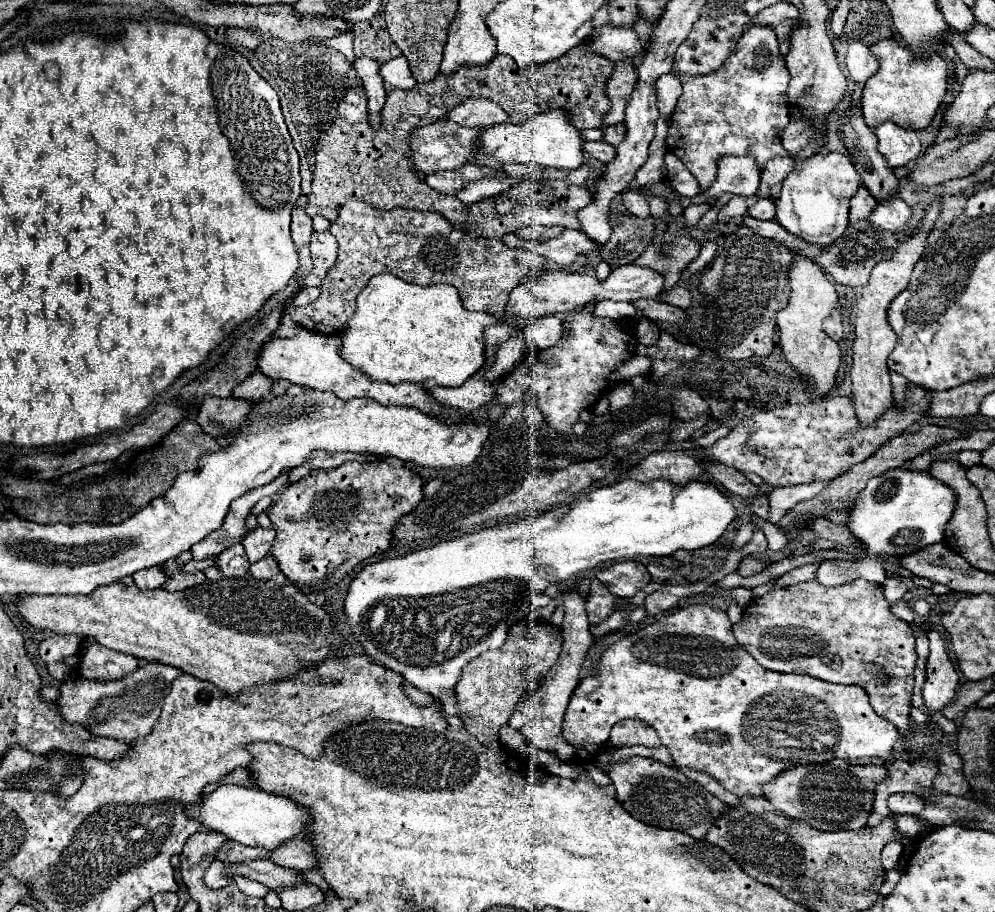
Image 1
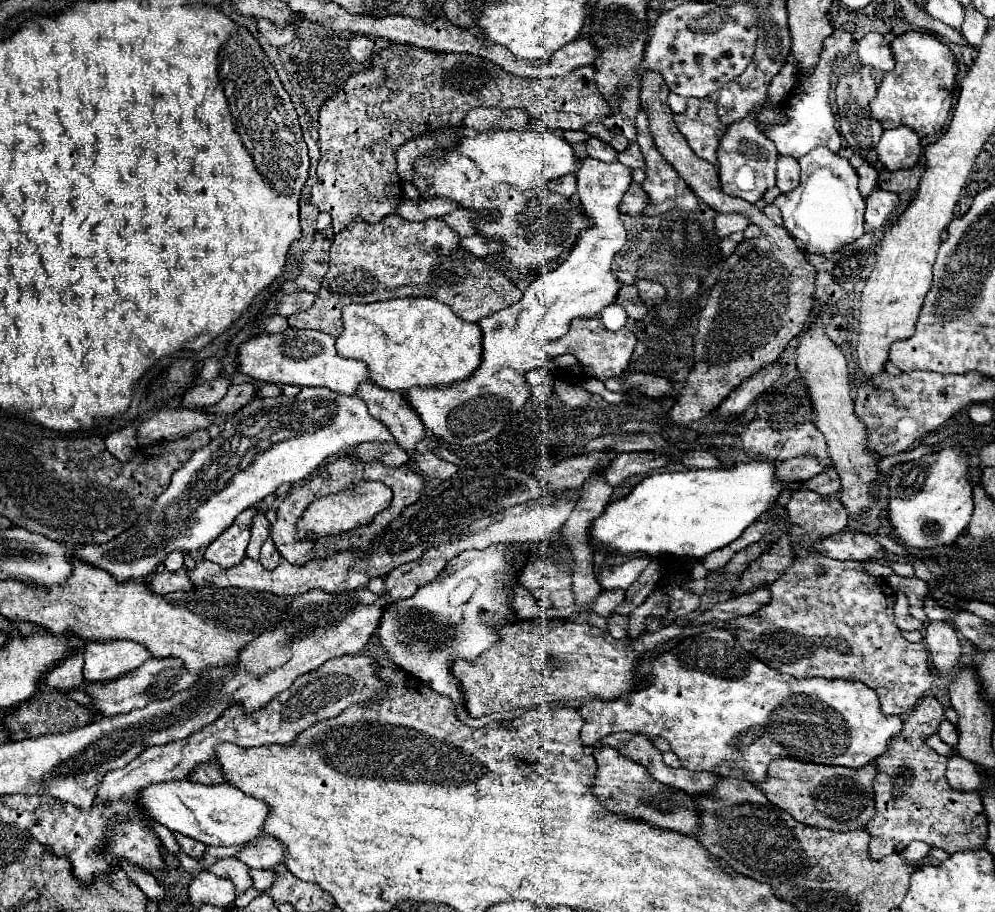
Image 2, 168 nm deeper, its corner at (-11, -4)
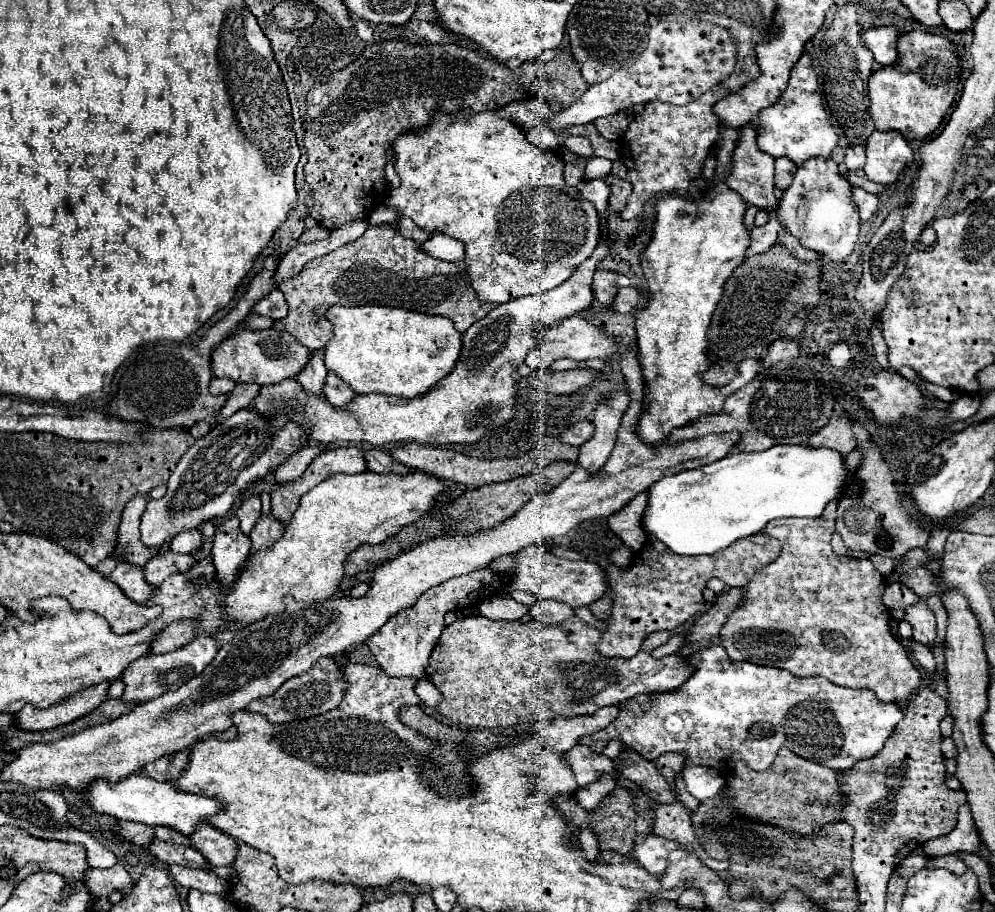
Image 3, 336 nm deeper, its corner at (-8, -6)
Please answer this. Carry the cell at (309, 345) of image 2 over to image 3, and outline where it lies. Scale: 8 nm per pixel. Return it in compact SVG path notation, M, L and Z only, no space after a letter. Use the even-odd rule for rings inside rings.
M274 328L268 330L236 330L226 336L210 354L212 372L218 378L232 378L234 382L254 382L258 386L274 384L290 376L298 376L308 360L310 350L306 346L298 346L296 340L288 334L280 334Z

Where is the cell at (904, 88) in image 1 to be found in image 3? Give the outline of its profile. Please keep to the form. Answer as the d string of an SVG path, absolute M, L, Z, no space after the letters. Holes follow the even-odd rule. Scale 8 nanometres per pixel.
M906 32L898 40L898 60L890 66L882 66L880 70L872 72L868 80L868 98L870 98L870 116L876 124L876 130L888 132L896 130L908 140L926 140L944 120L948 108L954 102L954 96L958 92L958 72L960 72L960 60L954 52L956 46L946 38L938 34L928 32Z

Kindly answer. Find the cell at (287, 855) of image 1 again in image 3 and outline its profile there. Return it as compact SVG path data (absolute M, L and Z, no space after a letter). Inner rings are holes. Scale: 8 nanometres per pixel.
M208 824L196 826L188 838L190 844L214 866L228 866L232 858L236 858L236 840Z

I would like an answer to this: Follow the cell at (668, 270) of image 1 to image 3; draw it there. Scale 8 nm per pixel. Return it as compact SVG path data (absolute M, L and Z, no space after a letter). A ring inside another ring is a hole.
M810 158L798 168L792 186L778 202L778 220L802 246L828 256L834 262L848 258L858 238L858 210L850 198L850 184L830 158Z

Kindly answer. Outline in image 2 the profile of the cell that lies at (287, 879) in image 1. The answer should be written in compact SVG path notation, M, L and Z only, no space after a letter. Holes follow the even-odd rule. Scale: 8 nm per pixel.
M221 858L209 868L209 872L223 876L223 878L229 878L237 888L237 894L245 892L253 884L253 878L249 874L249 866L243 864L239 858Z

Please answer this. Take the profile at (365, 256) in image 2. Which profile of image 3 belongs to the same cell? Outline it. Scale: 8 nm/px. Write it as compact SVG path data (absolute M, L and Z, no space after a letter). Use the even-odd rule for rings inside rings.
M390 224L368 226L364 236L326 256L306 262L298 276L292 276L278 286L288 302L288 316L274 322L274 328L292 334L302 346L310 350L320 350L326 348L332 332L332 326L326 318L326 308L334 304L380 304L420 314L446 316L454 322L458 332L466 332L494 306L480 304L474 288L470 286L468 274L464 274L464 264L450 264L438 258L428 258L426 254L420 254L418 246L418 242L400 236Z

